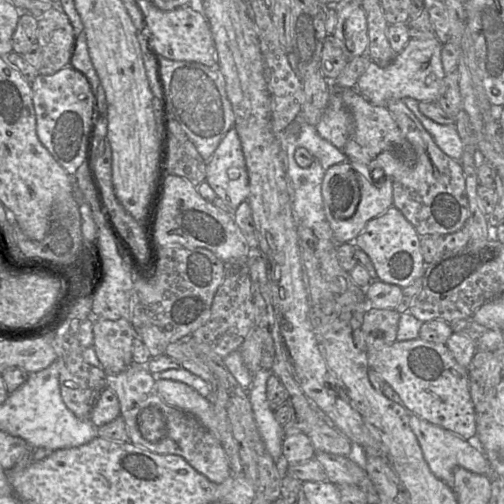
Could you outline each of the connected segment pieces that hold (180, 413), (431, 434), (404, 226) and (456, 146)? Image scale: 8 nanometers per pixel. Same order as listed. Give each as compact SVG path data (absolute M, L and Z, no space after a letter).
M131 364L117 374L107 374L107 387L112 389L120 403L120 415L125 420L130 442L157 454L173 454L183 457L196 471L214 483L222 483L230 477L227 455L220 441L191 413L168 405L158 394L156 379L147 367Z
M410 414L409 419L410 427L419 442L429 469L451 489L453 488L453 475L456 467L462 467L476 474L491 476L491 467L486 457L458 434L431 424L413 414Z
M394 206L371 219L352 244L364 251L371 259L377 279L401 288L422 278L426 264L420 246L421 236L414 226Z
M405 98L403 101L430 133L438 147L450 158L460 162L465 146L458 135L455 125L439 124L424 116L419 111L418 100Z

